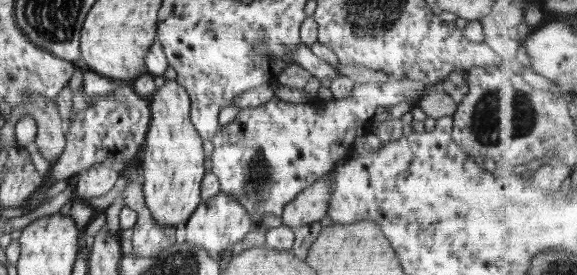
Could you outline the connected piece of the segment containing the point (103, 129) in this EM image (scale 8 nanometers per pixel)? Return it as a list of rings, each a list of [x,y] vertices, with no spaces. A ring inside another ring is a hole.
[[[119,82],[109,95],[90,97],[89,107],[77,111],[69,123],[65,137],[65,149],[50,167],[44,177],[44,184],[38,187],[24,207],[39,207],[52,184],[72,179],[75,174],[90,169],[94,164],[108,164],[121,173],[126,165],[138,161],[146,142],[146,133],[151,120],[151,103],[135,93],[131,82]]]

